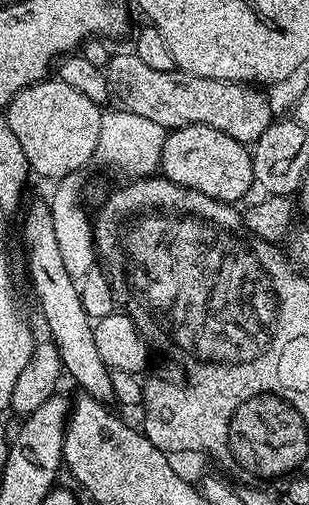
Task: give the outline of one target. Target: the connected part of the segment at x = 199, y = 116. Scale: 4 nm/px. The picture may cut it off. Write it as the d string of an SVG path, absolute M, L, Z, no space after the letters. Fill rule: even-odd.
M132 52L114 53L104 68L105 79L109 81L109 89L114 99L118 98L124 109L135 112L135 116L144 116L147 120L155 120L155 124L165 127L166 131L178 130L191 124L207 124L207 128L219 128L219 132L227 132L231 140L239 140L252 144L267 132L269 125L275 120L275 114L269 102L260 94L256 85L247 82L228 82L204 78L194 74L182 74L176 69L171 72L155 72L155 68L147 68L139 56Z

